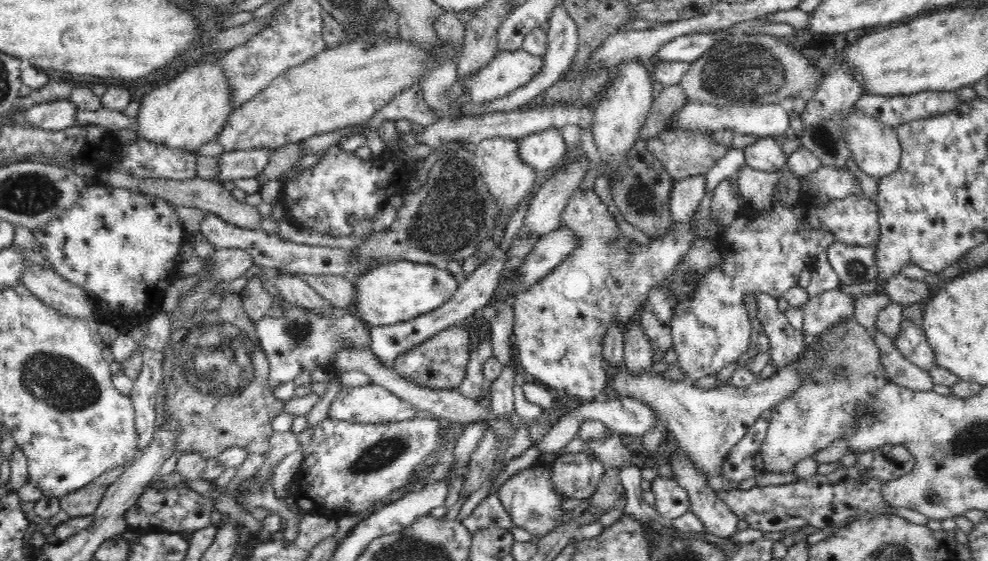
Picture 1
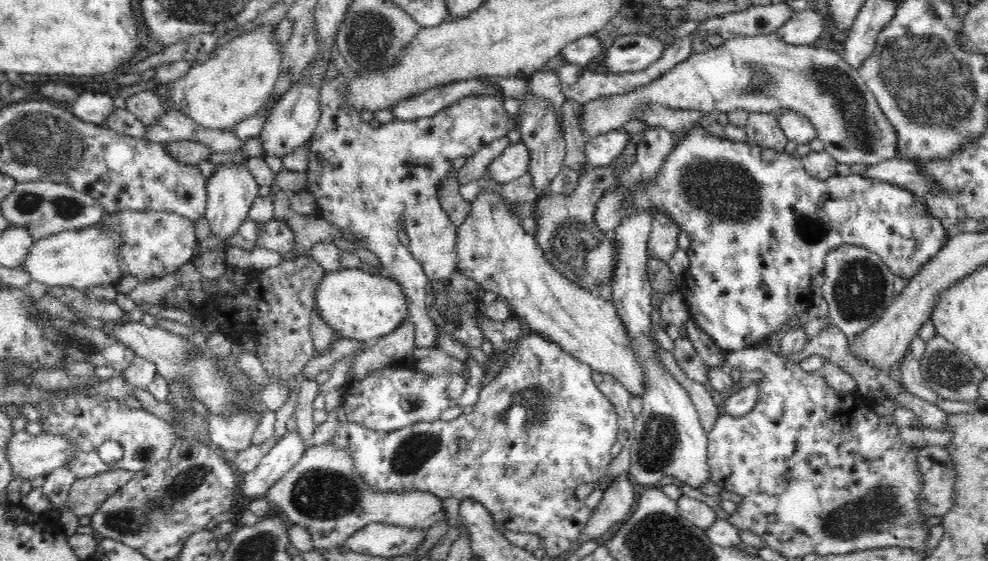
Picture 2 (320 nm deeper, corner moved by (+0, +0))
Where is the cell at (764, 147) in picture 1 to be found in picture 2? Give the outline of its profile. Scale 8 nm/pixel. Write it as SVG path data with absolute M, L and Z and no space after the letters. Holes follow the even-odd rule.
M776 112L749 113L748 122L744 126L746 142L772 148L778 153L785 152L788 140L776 115Z

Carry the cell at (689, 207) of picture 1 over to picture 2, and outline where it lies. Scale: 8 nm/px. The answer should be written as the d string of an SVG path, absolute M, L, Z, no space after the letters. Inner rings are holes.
M656 212L653 215L651 234L648 239L647 255L668 262L678 248L680 229L666 213Z

